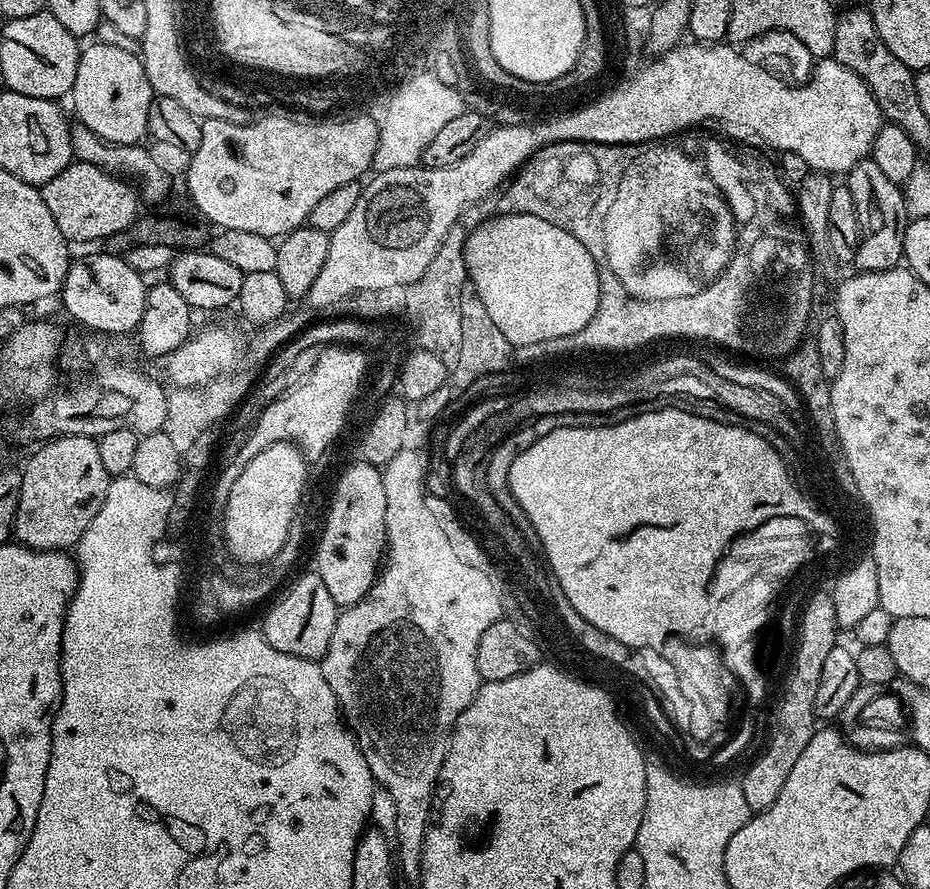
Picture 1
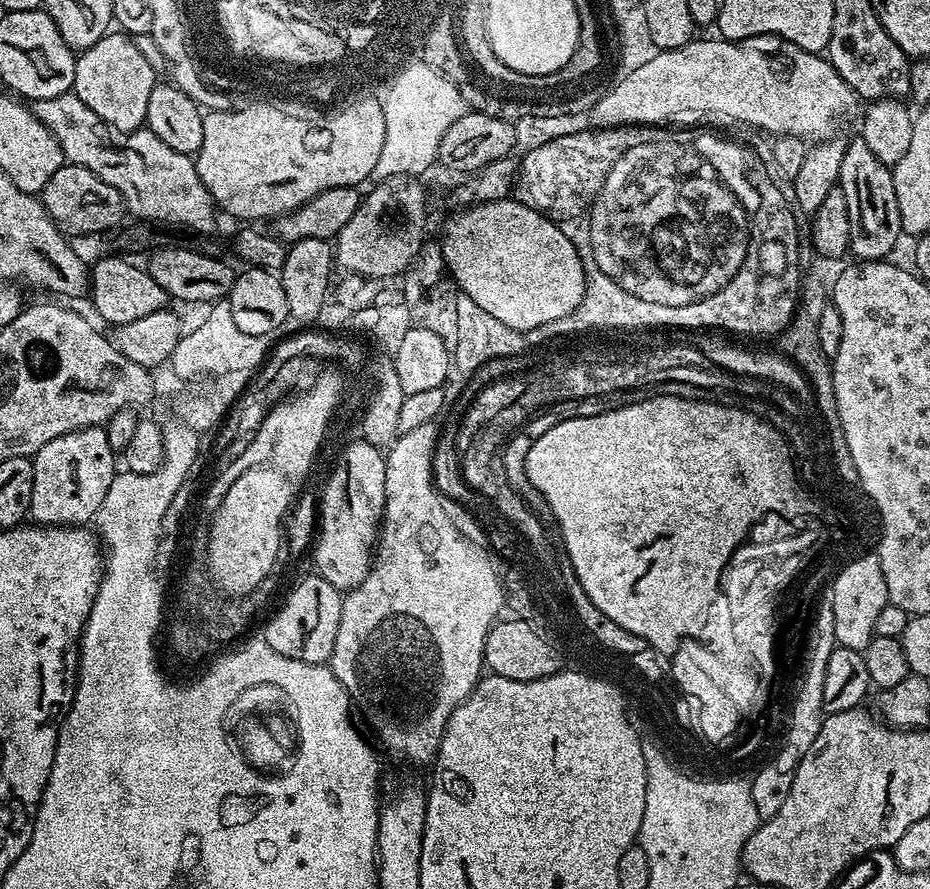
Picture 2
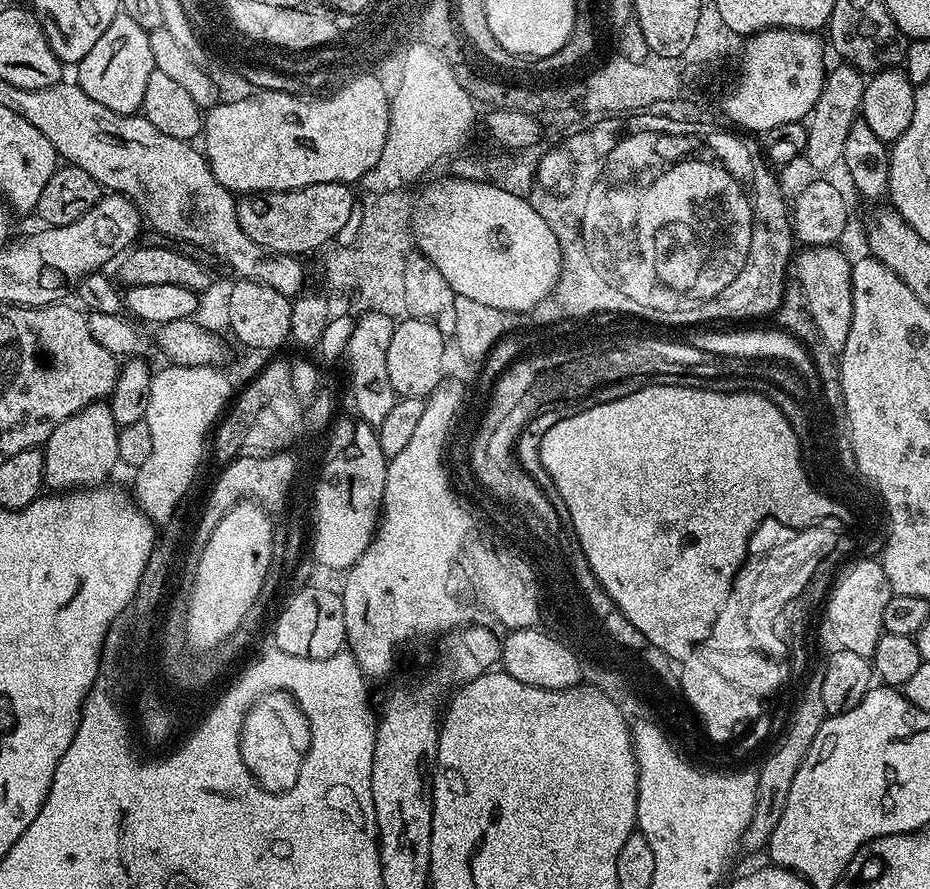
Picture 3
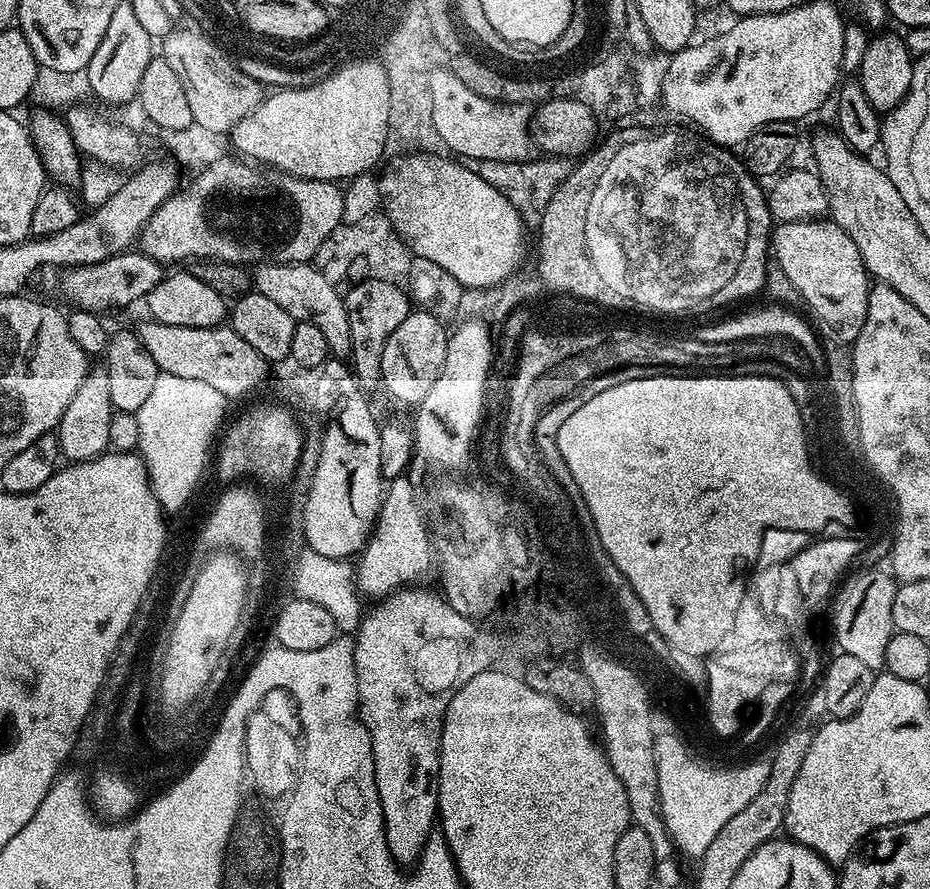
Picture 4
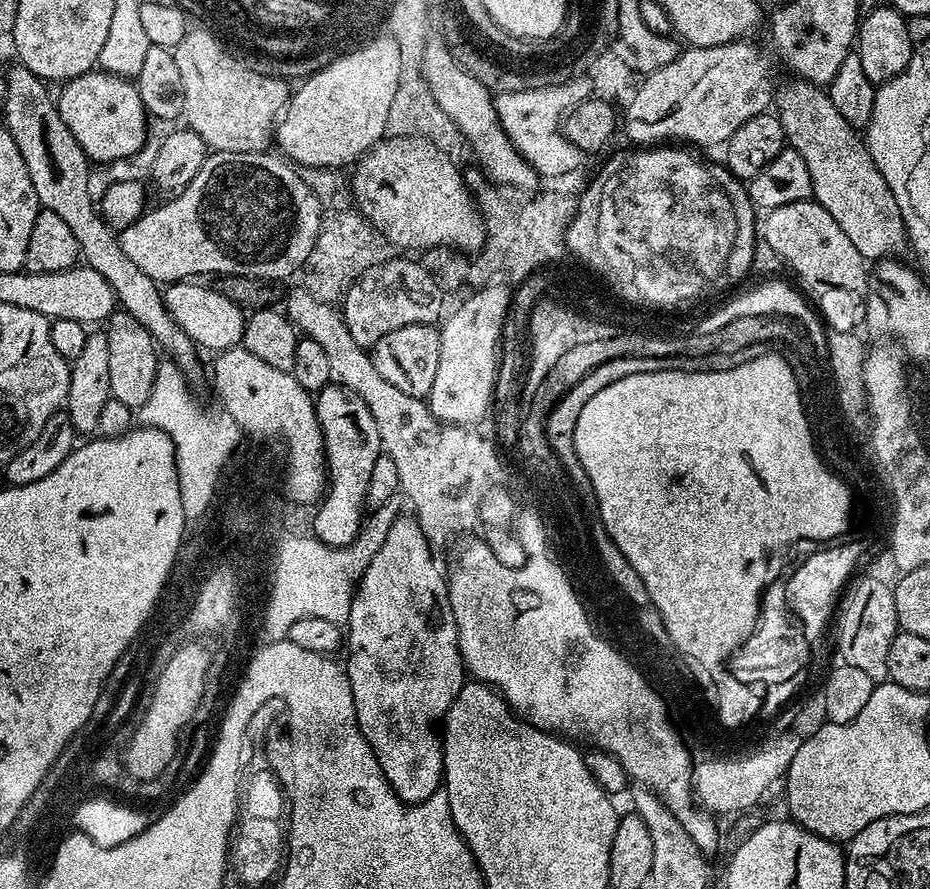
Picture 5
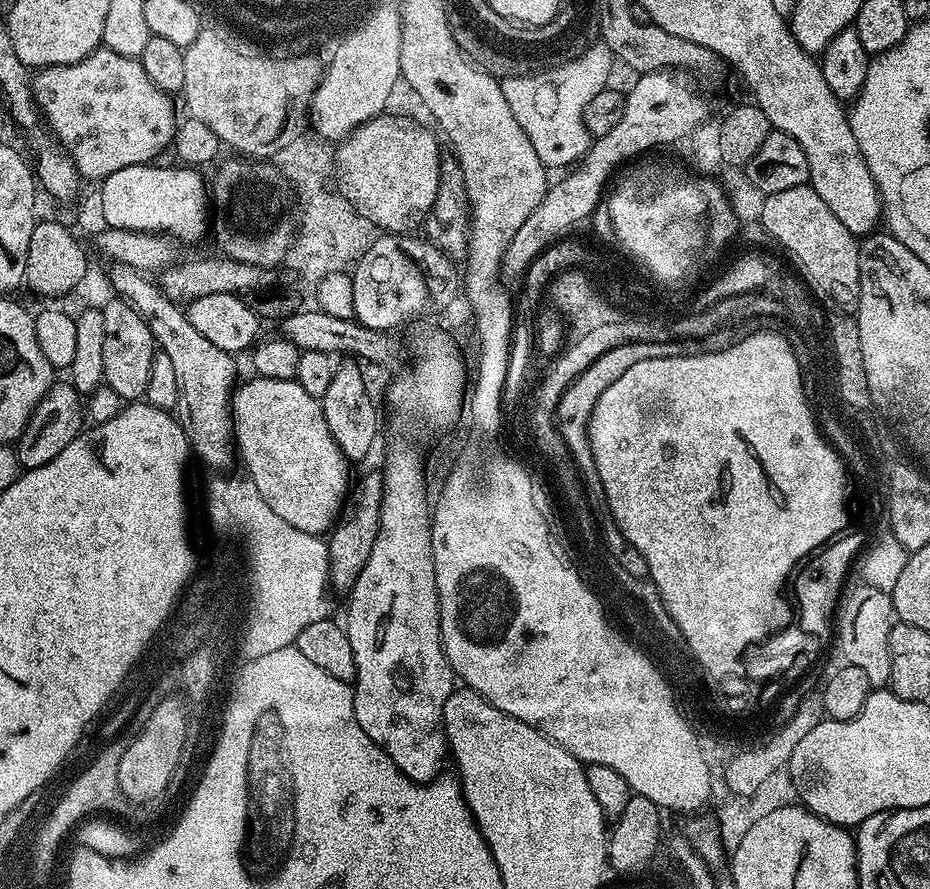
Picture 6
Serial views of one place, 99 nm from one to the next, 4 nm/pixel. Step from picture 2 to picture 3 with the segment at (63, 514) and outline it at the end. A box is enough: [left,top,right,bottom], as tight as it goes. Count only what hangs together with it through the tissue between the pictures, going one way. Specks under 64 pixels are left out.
[42,402,120,492]

